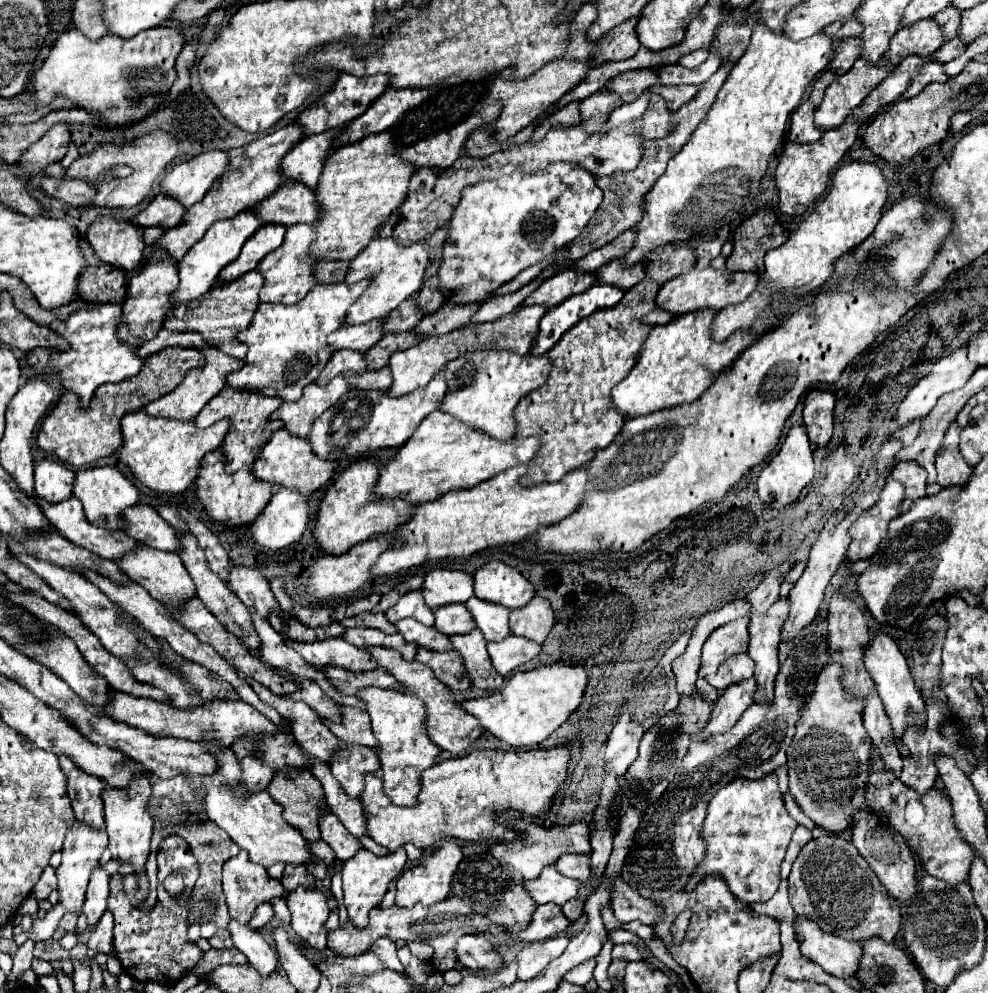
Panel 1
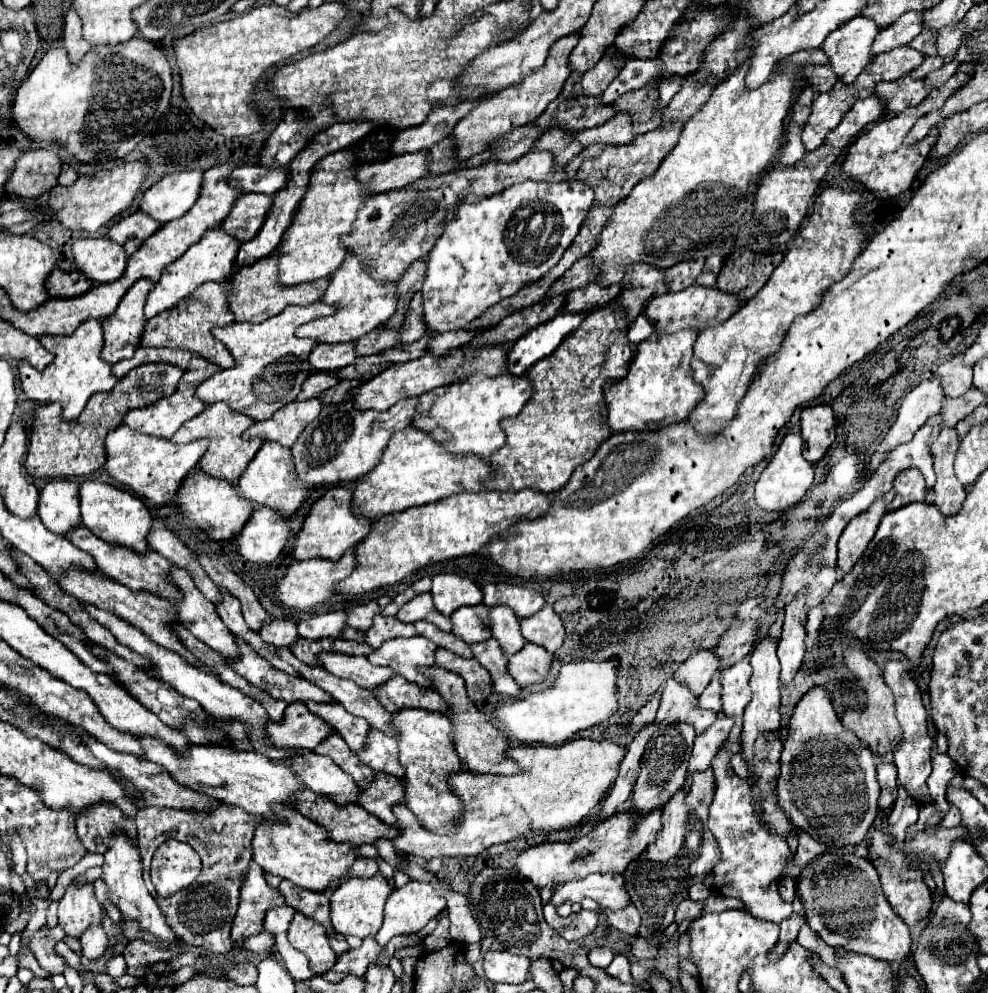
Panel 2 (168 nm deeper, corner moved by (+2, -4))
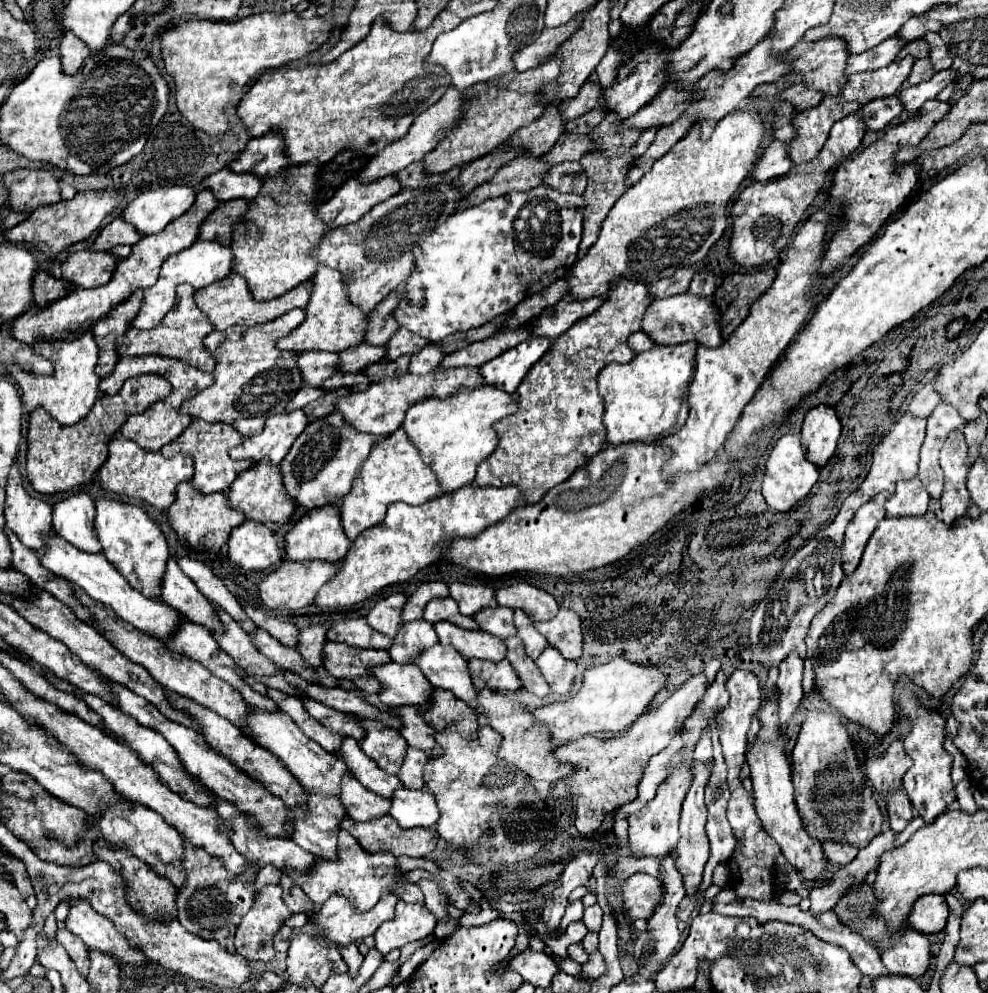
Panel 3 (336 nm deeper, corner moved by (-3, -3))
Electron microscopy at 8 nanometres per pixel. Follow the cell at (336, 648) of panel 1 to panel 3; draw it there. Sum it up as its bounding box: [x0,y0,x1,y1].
[372,661,434,707]

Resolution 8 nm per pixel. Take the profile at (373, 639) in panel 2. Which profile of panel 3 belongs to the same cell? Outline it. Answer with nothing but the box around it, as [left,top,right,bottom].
[388,619,438,663]

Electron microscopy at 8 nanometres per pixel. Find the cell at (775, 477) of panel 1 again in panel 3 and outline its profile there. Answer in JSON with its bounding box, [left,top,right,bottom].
[762,435,818,511]

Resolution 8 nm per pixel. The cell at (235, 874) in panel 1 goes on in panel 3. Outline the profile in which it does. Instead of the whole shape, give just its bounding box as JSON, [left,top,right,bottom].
[236,885,292,961]

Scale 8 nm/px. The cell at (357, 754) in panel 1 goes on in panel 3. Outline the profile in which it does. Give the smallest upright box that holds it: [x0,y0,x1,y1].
[390,789,438,827]

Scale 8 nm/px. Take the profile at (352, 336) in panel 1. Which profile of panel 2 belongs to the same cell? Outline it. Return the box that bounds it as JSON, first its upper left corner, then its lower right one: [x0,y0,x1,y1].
[309,342,357,372]

